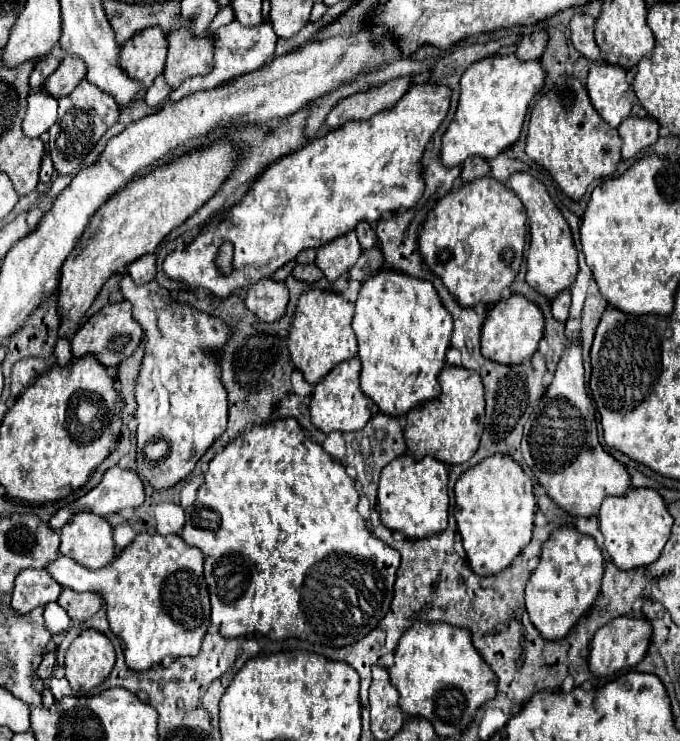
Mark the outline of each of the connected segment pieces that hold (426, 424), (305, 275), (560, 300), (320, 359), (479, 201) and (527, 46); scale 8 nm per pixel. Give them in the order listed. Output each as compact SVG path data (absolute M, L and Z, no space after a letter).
M452 365L442 369L438 381L442 387L440 397L412 409L406 415L404 439L416 459L432 455L446 465L464 463L476 453L484 429L484 385L476 371Z
M296 263L292 275L298 279L298 281L304 281L304 283L314 283L322 277L322 271L316 267L316 265L300 265Z
M562 291L554 301L552 301L552 313L558 321L566 321L570 315L570 293Z
M310 289L308 293L300 295L296 305L296 315L288 333L288 351L290 351L290 361L298 371L302 371L304 379L310 385L316 385L334 365L357 356L356 335L350 327L352 317L354 317L354 305L346 301L340 293Z
M486 175L444 195L428 213L418 249L424 263L442 279L448 293L462 305L494 305L504 287L510 287L526 243L526 211L514 191Z
M544 29L534 31L532 35L528 35L528 37L524 37L520 41L516 55L522 57L524 61L528 61L528 59L540 59L542 53L544 53L544 49L546 49L546 43L548 43L548 31L544 31Z

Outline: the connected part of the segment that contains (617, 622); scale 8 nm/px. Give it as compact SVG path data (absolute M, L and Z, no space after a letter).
M616 617L604 627L600 627L590 643L588 667L598 677L608 677L624 667L634 667L642 661L652 637L652 627L642 617Z

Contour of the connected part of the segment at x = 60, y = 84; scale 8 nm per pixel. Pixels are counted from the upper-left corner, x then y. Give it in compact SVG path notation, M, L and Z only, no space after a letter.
M64 57L60 61L60 67L56 69L56 73L52 73L46 83L44 83L44 89L60 99L64 97L66 93L70 93L82 79L86 77L86 65L80 57Z

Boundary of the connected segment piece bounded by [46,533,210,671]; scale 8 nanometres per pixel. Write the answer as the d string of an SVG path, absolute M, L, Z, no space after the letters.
M140 533L122 553L106 565L106 569L90 570L78 565L70 557L60 555L46 569L48 573L62 585L74 591L98 591L110 621L110 631L122 639L126 665L134 671L146 671L166 657L194 657L200 651L202 637L210 625L210 601L208 589L202 575L202 551L198 547L190 547L182 541L180 535L160 535L160 533Z

